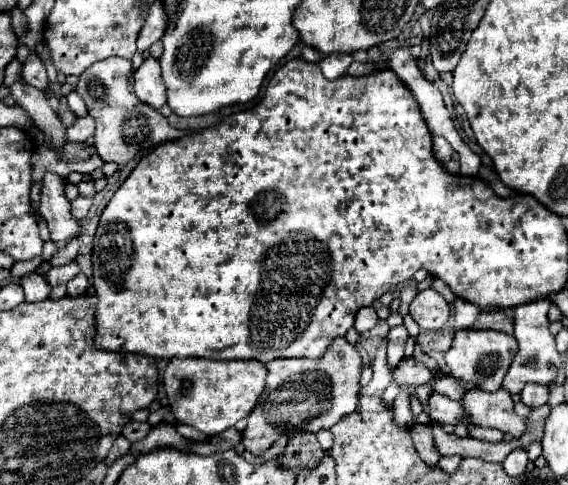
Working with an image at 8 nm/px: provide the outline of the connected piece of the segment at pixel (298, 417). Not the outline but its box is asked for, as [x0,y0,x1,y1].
[242,337,362,455]

